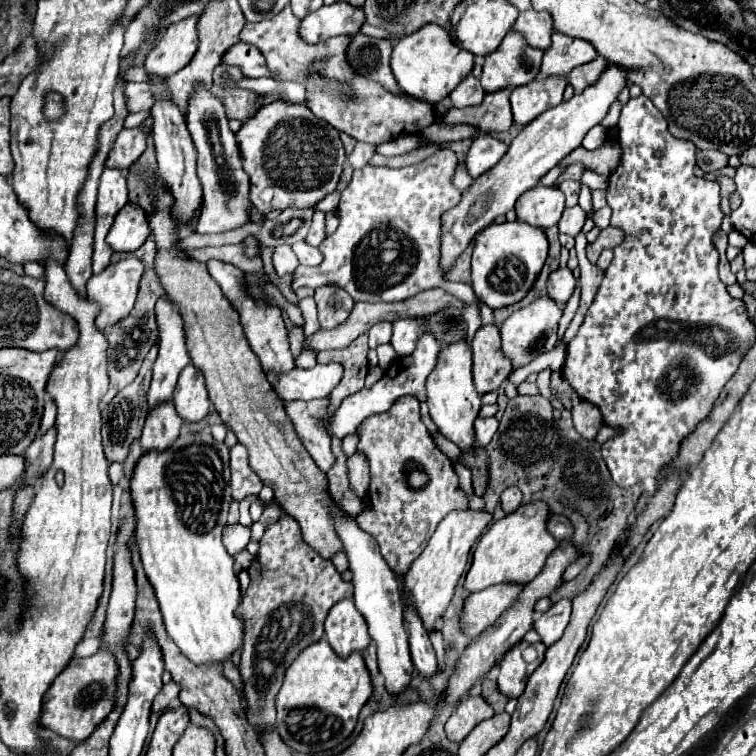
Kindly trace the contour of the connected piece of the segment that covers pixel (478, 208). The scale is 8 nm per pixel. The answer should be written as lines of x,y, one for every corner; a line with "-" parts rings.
609,64
601,74
601,80
597,80
593,88
587,88
583,94
573,96
569,102
561,102
559,106
543,112
515,136
503,160
497,162
489,172
475,178
473,184
467,190
463,190
461,202
441,216
441,246
439,246
441,274
453,268
455,260
463,254
463,250
469,246
469,242
475,238
477,232
493,224
497,216
513,210
513,204
523,192
537,186
539,180
553,166
557,166
565,156
569,156
575,148
581,146
583,136
603,120
609,106
617,100
625,84
627,84
625,70

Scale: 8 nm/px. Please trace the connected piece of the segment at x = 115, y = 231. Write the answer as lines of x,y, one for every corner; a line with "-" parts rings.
129,202
117,214
107,234
107,244
115,252
135,252
137,248
141,248
141,244
145,244
149,234
151,234
151,228
149,228
145,210

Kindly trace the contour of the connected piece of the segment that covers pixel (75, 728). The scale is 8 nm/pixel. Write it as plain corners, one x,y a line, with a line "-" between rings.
99,648
99,652
95,652
89,658
73,658
45,694
43,714
41,714
43,726
75,742
87,740
93,734
93,730
115,708
117,676
119,676
117,658
105,648

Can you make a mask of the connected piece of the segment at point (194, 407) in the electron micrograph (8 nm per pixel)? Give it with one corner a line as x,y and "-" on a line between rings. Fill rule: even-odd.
187,364
179,374
179,382
173,392
173,402
179,416
187,422
199,422
211,412
211,400
205,388
203,372
193,364

